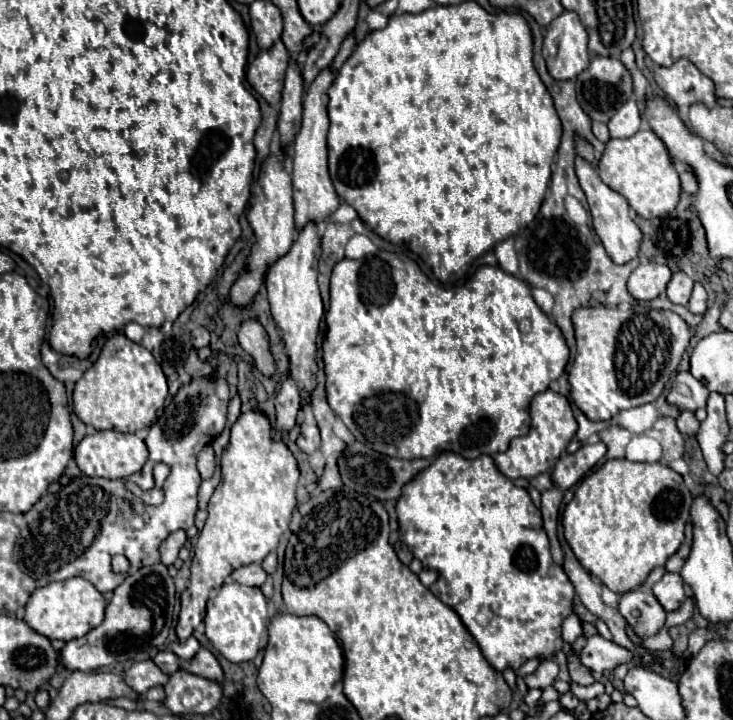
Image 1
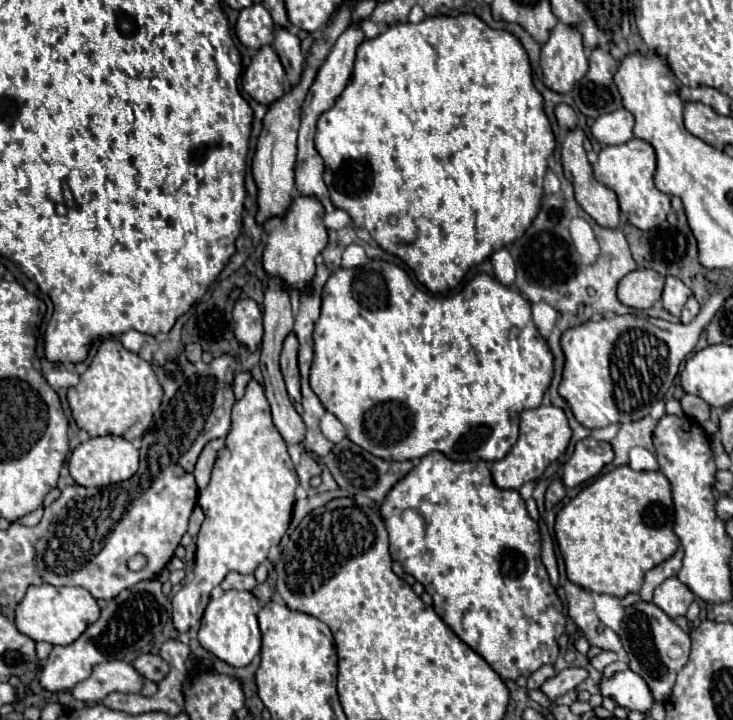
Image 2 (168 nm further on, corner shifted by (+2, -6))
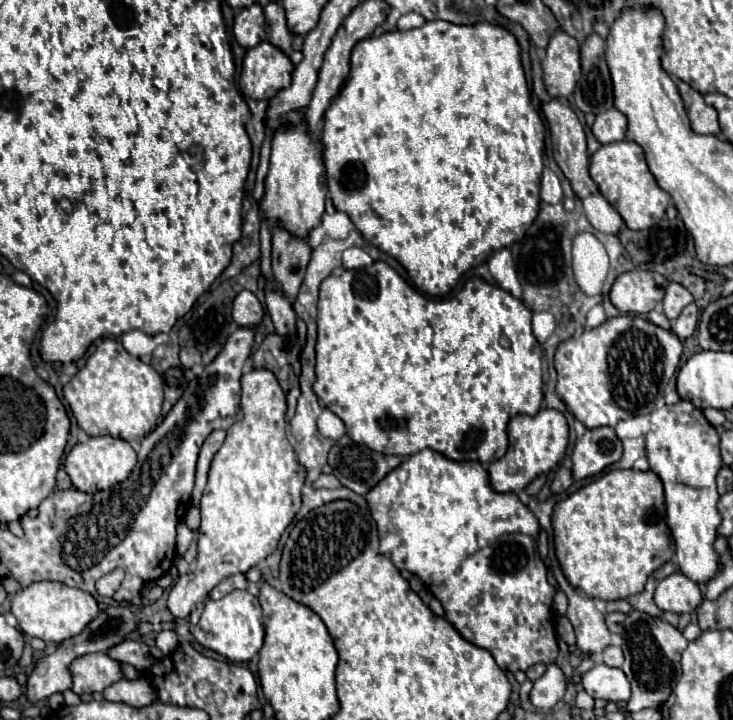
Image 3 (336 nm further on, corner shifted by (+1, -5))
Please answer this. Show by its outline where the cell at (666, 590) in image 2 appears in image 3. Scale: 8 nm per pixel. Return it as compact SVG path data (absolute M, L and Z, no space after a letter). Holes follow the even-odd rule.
M681 571L671 573L663 581L659 581L655 589L655 603L661 611L673 613L691 613L701 605L703 597L699 585L685 577Z

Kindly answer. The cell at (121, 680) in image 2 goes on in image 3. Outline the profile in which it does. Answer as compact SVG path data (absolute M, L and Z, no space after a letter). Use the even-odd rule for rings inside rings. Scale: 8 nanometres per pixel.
M87 653L73 659L71 667L73 677L73 693L91 695L95 691L103 691L111 683L123 679L119 663L105 653Z

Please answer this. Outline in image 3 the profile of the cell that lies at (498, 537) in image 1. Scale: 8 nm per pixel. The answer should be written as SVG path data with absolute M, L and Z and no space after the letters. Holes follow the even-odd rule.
M423 449L415 455L411 455L407 461L403 461L395 471L391 471L385 479L381 479L367 495L365 495L367 503L369 503L369 511L371 517L377 523L377 533L379 533L379 553L389 557L393 561L393 565L397 569L407 569L411 573L417 573L417 577L427 585L427 589L441 601L441 605L445 607L445 617L447 621L473 645L487 649L493 659L497 661L497 665L503 671L527 671L531 665L535 663L551 663L557 657L557 637L555 637L555 617L551 611L551 603L553 603L553 595L555 589L549 585L547 581L547 569L537 553L537 539L539 539L539 521L535 519L535 515L519 501L519 497L515 493L497 493L491 489L489 485L489 475L487 471L481 467L479 461L451 461L447 457L443 457L441 453L433 451L433 449Z

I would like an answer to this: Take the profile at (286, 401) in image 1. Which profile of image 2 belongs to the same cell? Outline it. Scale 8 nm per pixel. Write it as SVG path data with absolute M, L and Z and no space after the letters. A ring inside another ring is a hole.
M288 334L284 340L284 348L282 348L282 356L280 356L280 368L282 368L282 376L286 382L286 390L288 390L288 398L292 402L300 402L300 374L298 374L298 364L296 364L296 350L298 350L298 340L294 334Z

